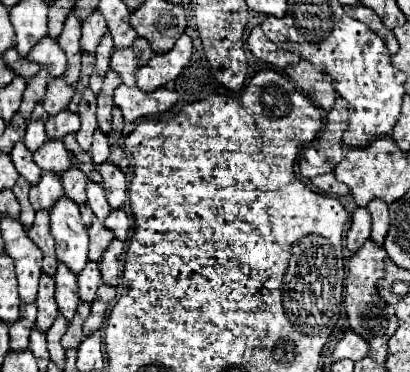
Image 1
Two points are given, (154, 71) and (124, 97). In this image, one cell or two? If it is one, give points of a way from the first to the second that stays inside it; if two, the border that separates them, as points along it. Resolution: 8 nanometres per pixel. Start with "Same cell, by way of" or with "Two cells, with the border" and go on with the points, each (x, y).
Two cells, with the border (136, 85), (143, 92), (157, 91), (159, 88), (169, 86)

